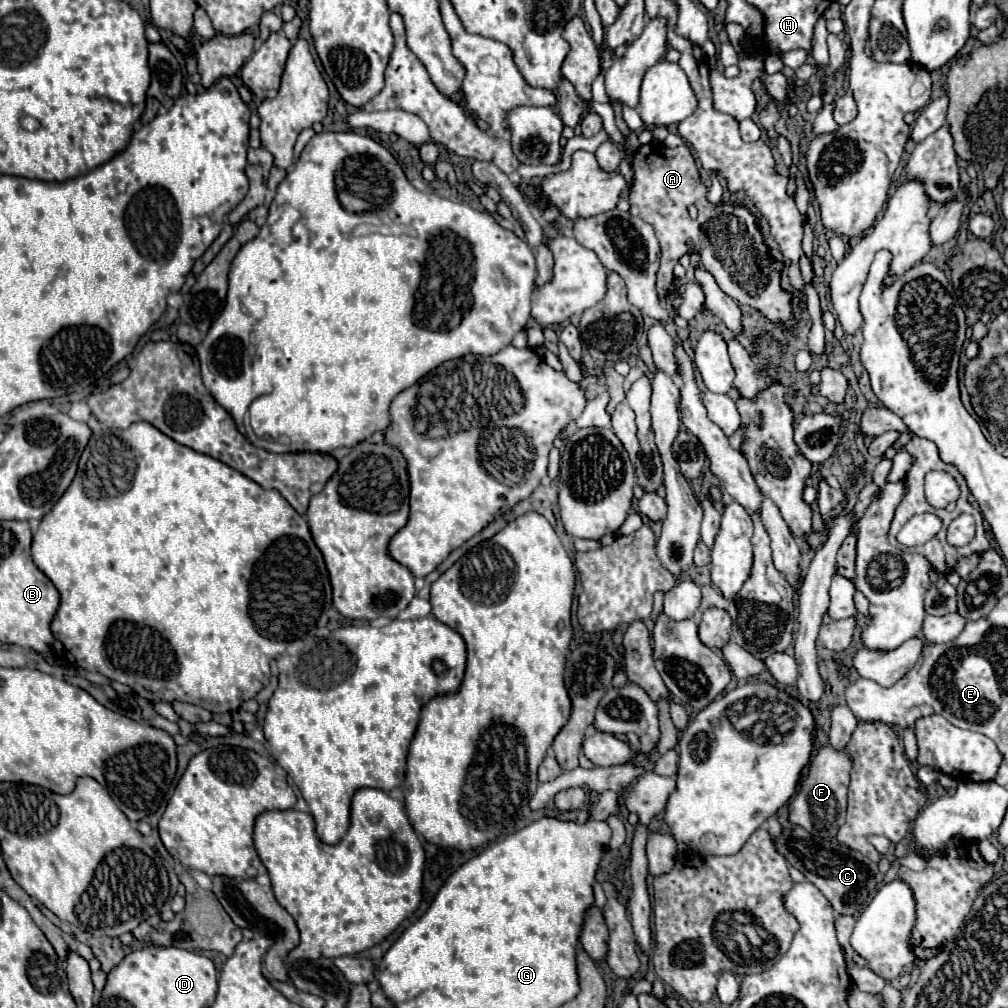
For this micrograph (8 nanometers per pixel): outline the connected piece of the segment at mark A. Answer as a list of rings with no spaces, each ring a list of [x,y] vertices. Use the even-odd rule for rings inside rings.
[[[663,143],[641,145],[631,161],[633,167],[633,187],[629,193],[631,215],[641,217],[653,225],[659,245],[661,245],[661,267],[657,271],[657,295],[665,295],[673,289],[673,267],[683,255],[699,253],[699,263],[715,277],[717,285],[735,301],[761,311],[771,323],[785,323],[795,327],[797,319],[793,315],[793,293],[781,287],[783,263],[771,257],[771,249],[765,245],[763,231],[757,217],[737,203],[711,203],[707,199],[707,185],[697,173],[697,163],[687,145],[669,149]],[[687,205],[699,209],[699,217],[691,219]]]

